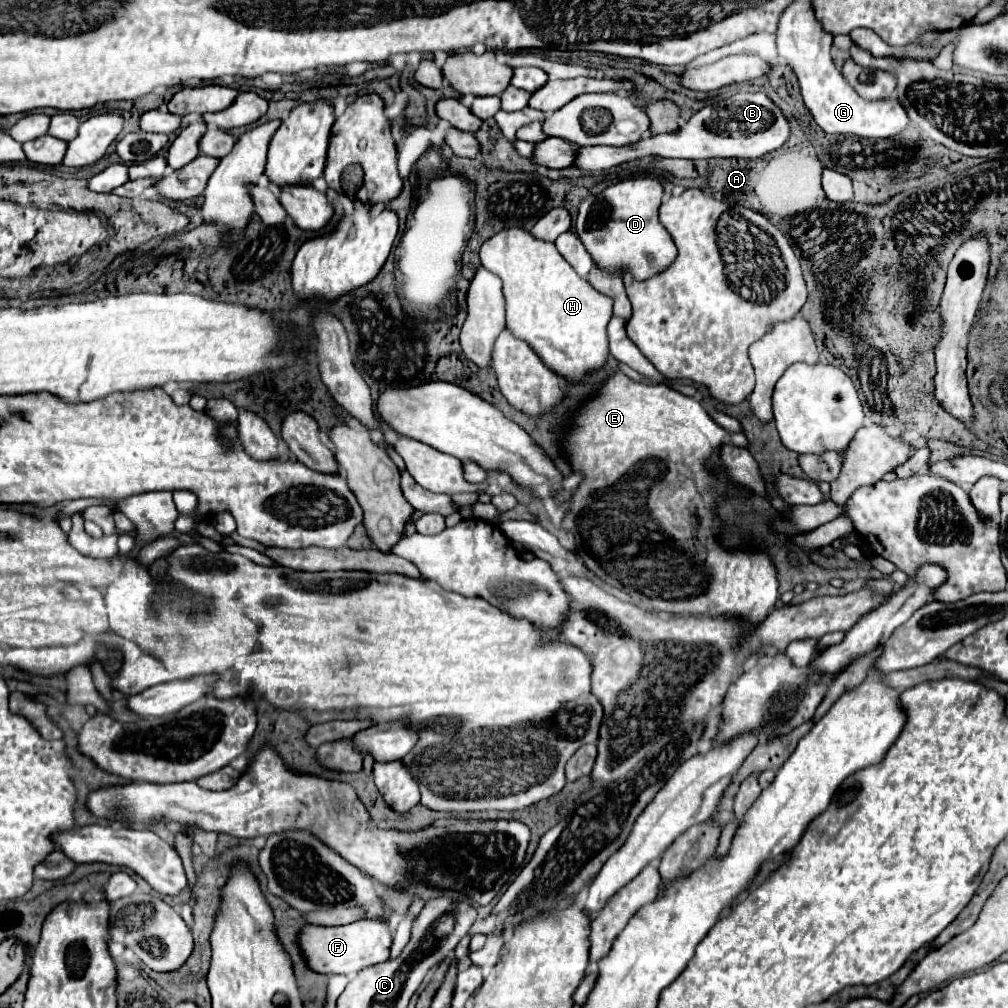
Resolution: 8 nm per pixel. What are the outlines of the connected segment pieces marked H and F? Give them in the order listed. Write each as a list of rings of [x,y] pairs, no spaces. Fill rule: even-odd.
[[[506,229],[480,247],[480,261],[502,281],[508,331],[516,339],[528,343],[550,371],[554,371],[570,385],[576,385],[582,383],[588,375],[598,373],[606,367],[610,357],[606,333],[608,321],[612,319],[610,297],[598,293],[586,279],[580,279],[576,271],[566,263],[566,259],[562,259],[562,255],[556,251],[554,243],[542,243],[540,239],[534,239],[528,231]]]
[[[360,919],[354,925],[344,925],[344,927],[310,925],[300,933],[298,943],[300,943],[312,971],[354,973],[354,971],[366,969],[374,963],[382,963],[382,961],[390,959],[392,929],[388,925],[388,919]]]

